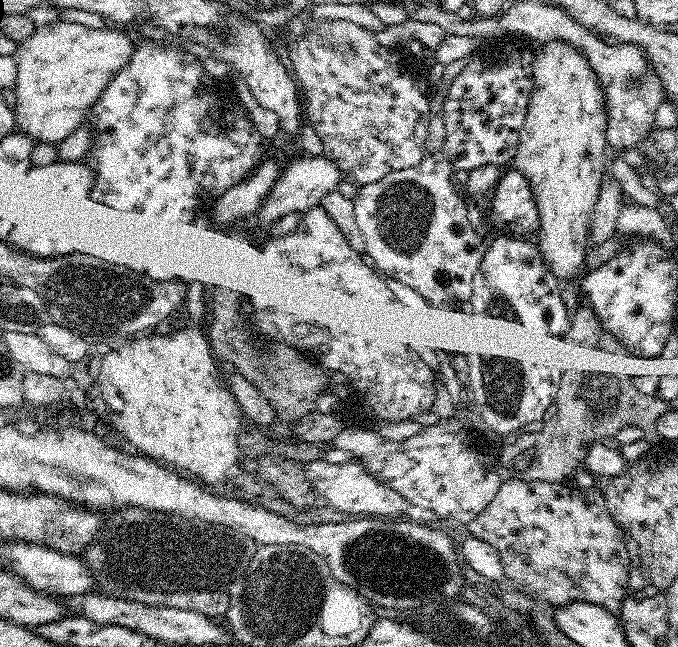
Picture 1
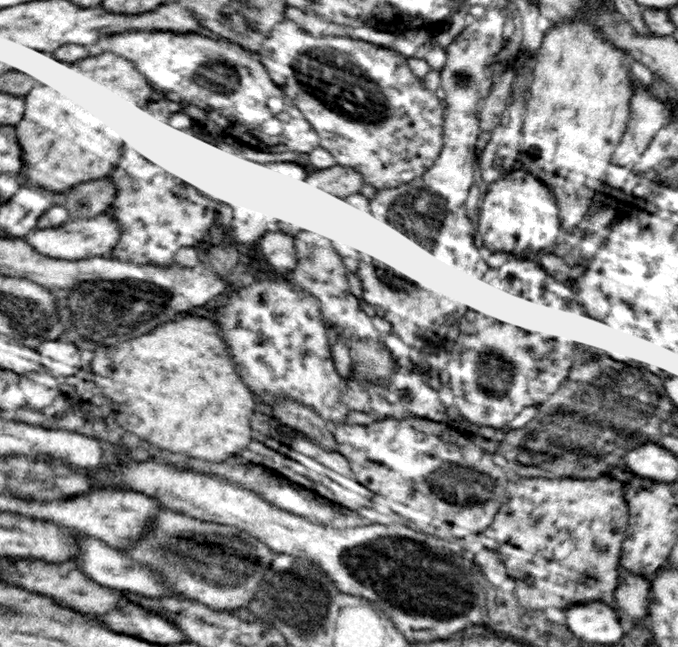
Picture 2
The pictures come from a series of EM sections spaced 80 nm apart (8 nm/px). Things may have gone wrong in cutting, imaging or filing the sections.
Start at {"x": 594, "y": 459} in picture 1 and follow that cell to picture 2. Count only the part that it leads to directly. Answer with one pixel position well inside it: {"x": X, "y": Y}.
{"x": 648, "y": 460}

